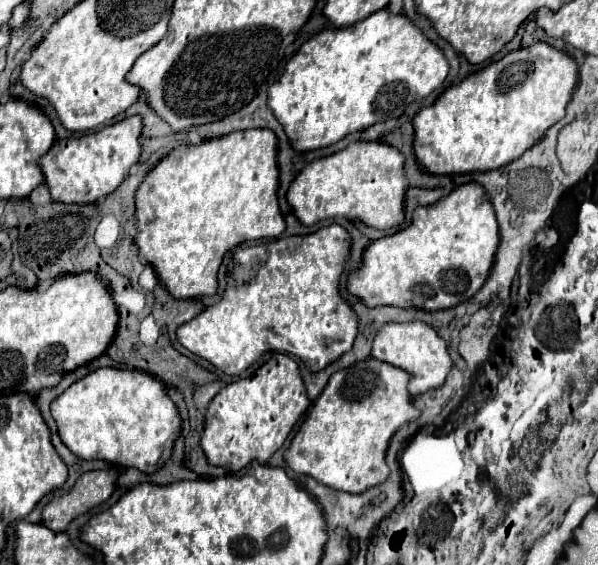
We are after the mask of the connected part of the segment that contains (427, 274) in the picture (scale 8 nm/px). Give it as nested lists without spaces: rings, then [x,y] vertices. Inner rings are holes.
[[[463,184],[433,206],[421,210],[415,208],[411,224],[391,236],[371,242],[363,252],[361,266],[349,274],[347,292],[361,298],[365,306],[395,306],[395,308],[417,308],[417,310],[449,310],[469,298],[485,284],[493,266],[495,250],[499,244],[499,226],[495,210],[487,198],[487,192],[479,184]]]

